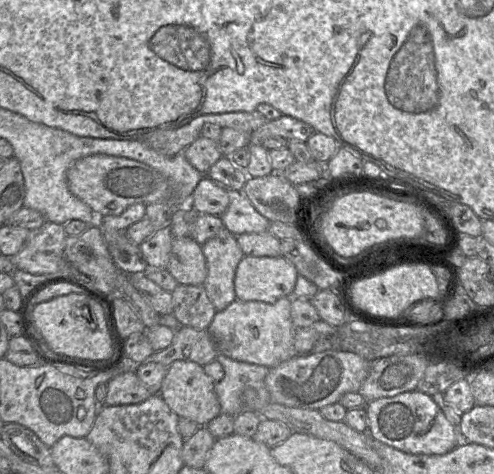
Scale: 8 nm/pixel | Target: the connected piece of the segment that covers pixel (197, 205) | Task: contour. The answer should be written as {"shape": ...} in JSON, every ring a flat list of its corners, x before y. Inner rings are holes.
{"shape":[[204,176,194,189,188,204,200,214,221,216,229,205,228,190]]}

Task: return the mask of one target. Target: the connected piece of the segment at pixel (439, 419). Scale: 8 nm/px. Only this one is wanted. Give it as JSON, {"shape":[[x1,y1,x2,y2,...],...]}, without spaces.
{"shape":[[418,390,370,401,366,412,368,435,405,453,443,455,460,443,459,430,448,421,431,395]]}

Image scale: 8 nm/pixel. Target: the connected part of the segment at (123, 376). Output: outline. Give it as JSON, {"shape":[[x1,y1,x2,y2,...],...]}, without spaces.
{"shape":[[129,369,108,381,107,394,102,405,137,404,151,395,149,389,138,378,135,369]]}

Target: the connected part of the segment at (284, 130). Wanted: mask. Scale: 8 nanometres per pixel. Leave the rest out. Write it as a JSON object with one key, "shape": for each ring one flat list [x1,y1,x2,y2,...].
{"shape":[[281,115,278,119,270,120,250,133,250,145,262,145,271,137,283,137,306,142,314,133,314,129,305,122]]}

